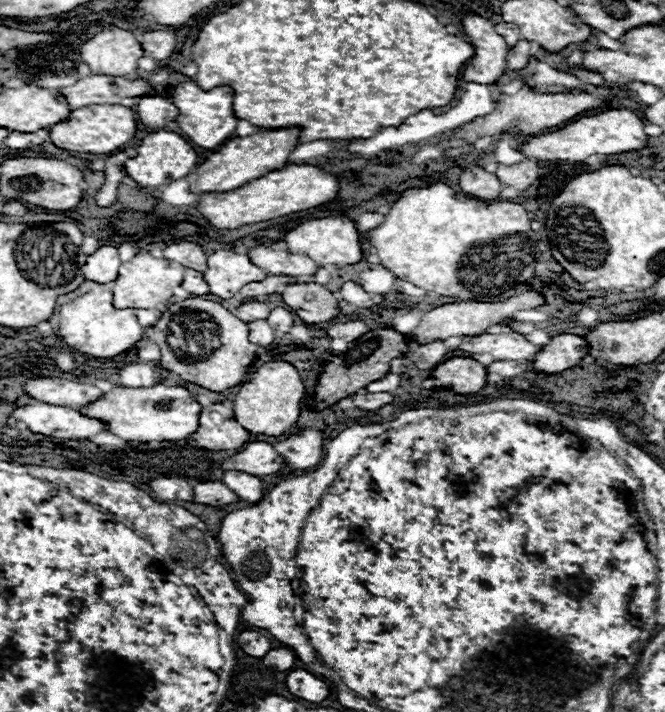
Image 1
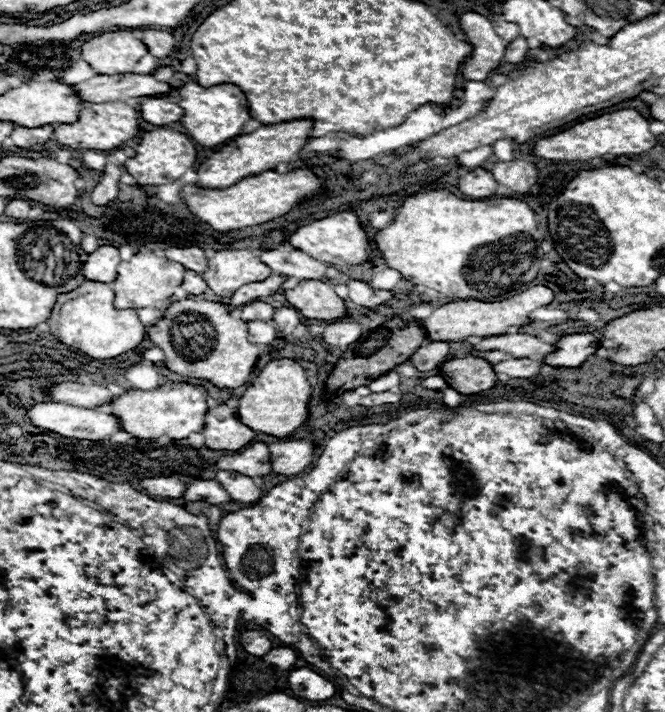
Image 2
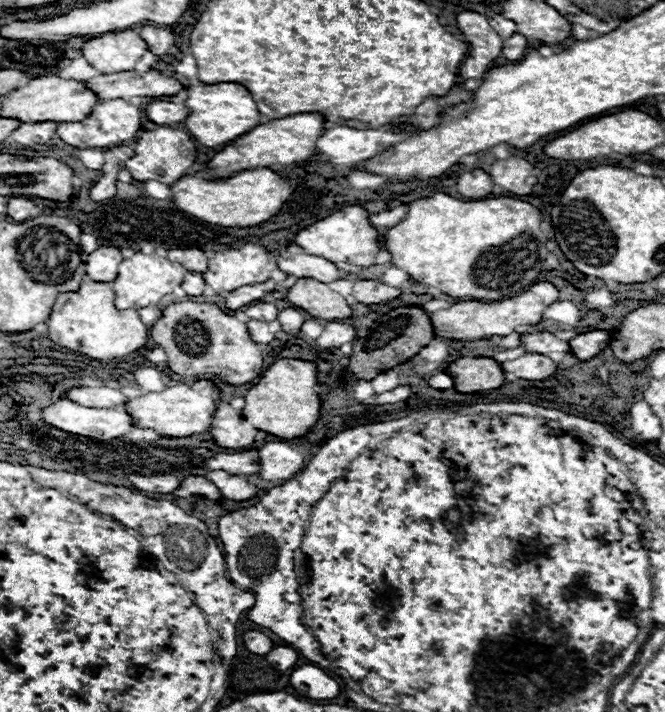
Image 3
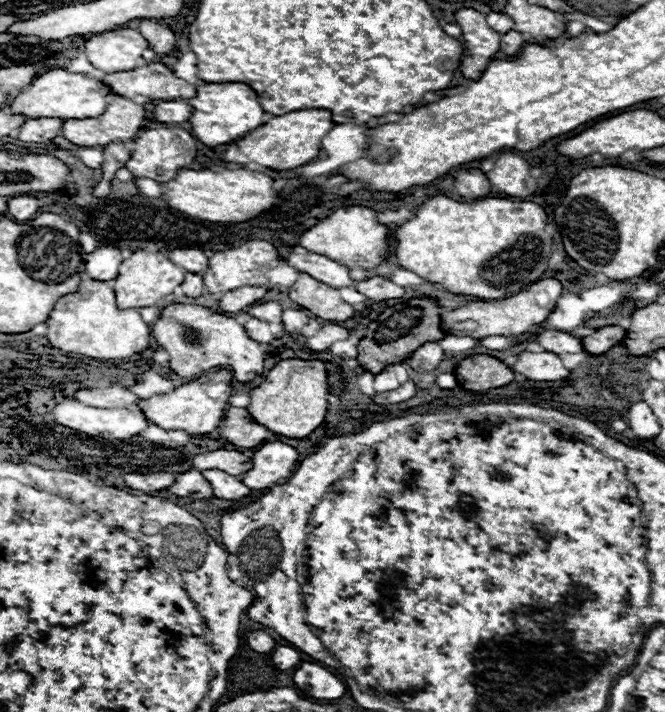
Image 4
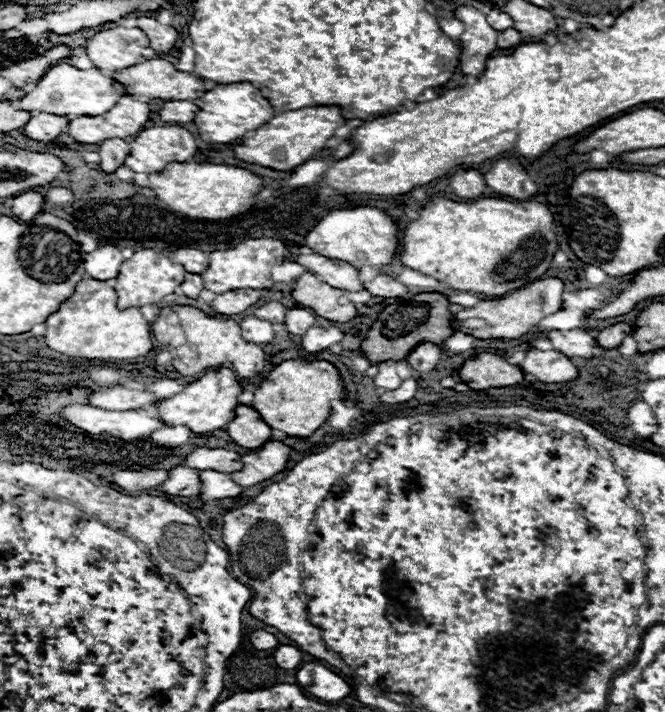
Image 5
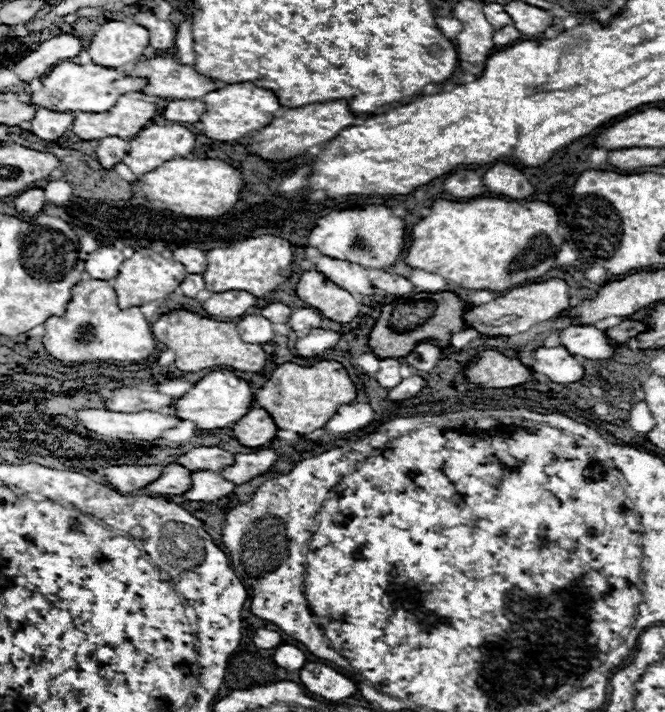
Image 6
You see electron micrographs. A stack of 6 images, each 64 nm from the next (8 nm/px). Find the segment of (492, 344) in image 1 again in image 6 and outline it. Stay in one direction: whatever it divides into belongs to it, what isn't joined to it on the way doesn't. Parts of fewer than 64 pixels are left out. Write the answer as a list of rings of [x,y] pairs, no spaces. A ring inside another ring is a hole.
[[[570,326],[560,330],[560,346],[564,346],[572,356],[582,358],[610,358],[614,344],[608,342],[604,330],[596,326]]]

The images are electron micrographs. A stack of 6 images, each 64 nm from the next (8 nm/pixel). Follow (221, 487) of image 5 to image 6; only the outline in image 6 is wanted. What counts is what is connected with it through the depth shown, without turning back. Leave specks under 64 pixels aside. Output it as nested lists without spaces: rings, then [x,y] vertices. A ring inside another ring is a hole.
[[[194,472],[194,480],[192,480],[192,490],[186,494],[188,500],[194,502],[214,502],[220,500],[222,496],[228,496],[230,492],[234,492],[236,484],[232,484],[230,480],[226,480],[220,472]]]

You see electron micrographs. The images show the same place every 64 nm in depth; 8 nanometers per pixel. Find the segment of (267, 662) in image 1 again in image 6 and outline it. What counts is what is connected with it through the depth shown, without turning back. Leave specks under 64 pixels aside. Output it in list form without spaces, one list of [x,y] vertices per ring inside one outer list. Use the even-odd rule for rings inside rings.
[[[280,644],[274,652],[274,662],[292,672],[292,670],[300,670],[304,664],[306,664],[306,656],[304,652],[298,648],[298,646],[292,646],[292,644]]]

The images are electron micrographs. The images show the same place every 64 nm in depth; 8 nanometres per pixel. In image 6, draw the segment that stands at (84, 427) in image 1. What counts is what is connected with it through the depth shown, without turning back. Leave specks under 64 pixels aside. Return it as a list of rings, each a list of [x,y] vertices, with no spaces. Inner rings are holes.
[[[104,408],[76,410],[74,420],[86,426],[90,432],[112,436],[120,440],[158,440],[160,432],[180,424],[176,416],[158,414],[150,410],[142,412],[110,412]]]

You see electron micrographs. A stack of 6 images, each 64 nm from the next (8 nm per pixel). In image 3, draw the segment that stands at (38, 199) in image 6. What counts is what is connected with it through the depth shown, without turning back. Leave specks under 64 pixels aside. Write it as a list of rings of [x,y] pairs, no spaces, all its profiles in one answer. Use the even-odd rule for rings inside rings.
[[[10,198],[8,202],[8,216],[14,218],[16,222],[22,222],[22,220],[28,220],[30,218],[30,210],[34,208],[32,200],[28,198]]]

